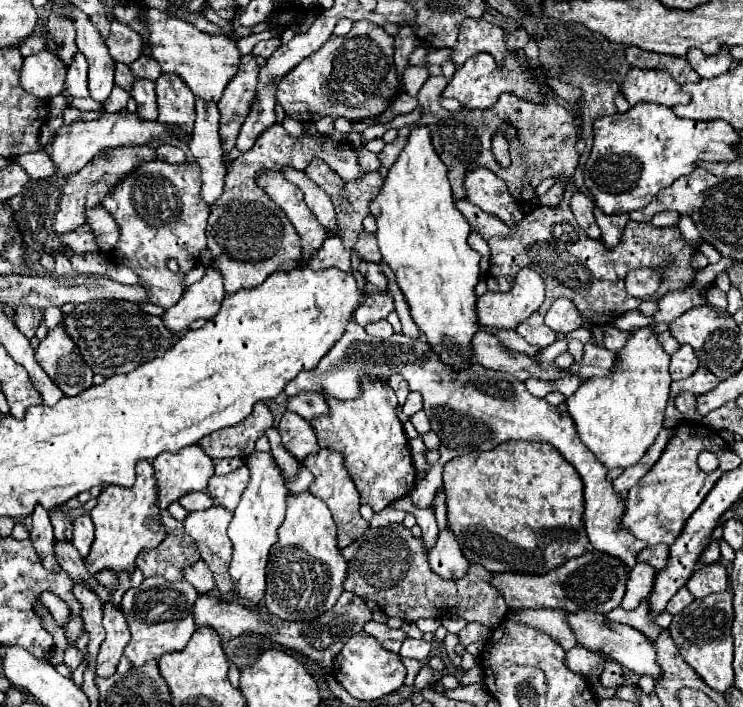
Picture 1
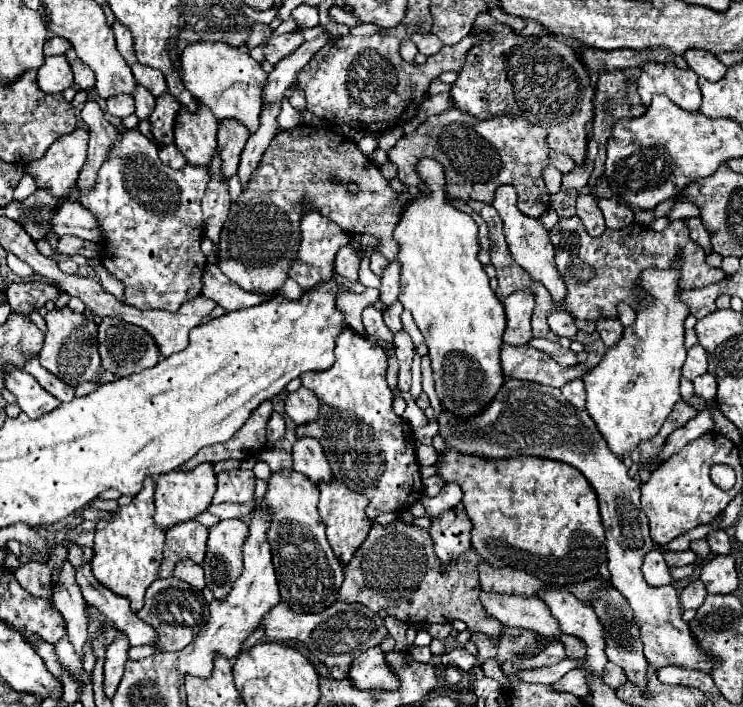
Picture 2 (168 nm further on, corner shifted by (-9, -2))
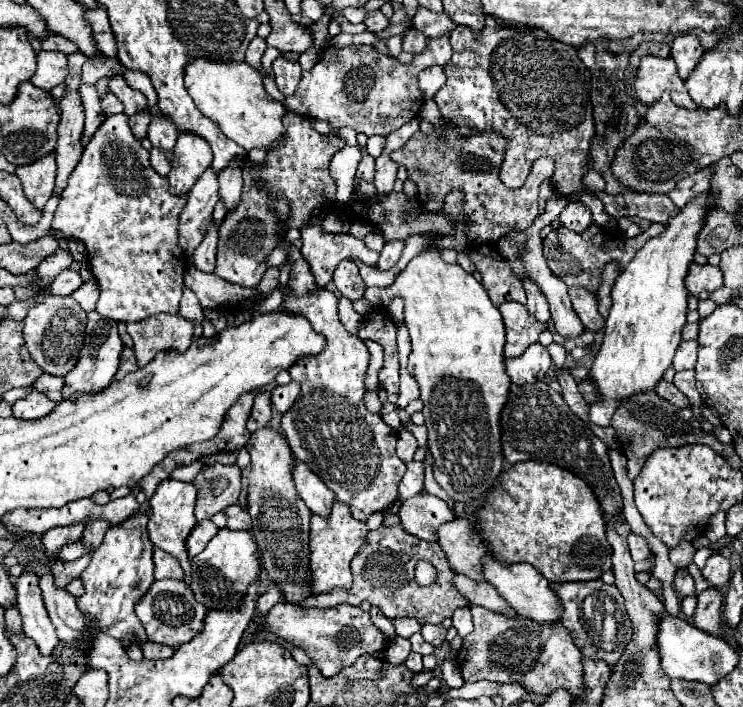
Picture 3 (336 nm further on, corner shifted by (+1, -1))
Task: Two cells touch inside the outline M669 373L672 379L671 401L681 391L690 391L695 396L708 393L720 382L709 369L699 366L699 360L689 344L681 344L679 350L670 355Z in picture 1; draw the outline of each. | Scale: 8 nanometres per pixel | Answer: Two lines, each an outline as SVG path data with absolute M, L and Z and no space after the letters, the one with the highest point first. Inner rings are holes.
M681 344L679 350L670 355L669 373L672 381L681 381L693 375L699 367L699 360L689 344Z
M699 366L697 371L693 372L693 375L686 377L686 379L671 382L670 400L674 401L681 391L690 391L695 396L708 393L708 391L715 389L719 382L719 378L713 375L709 369Z

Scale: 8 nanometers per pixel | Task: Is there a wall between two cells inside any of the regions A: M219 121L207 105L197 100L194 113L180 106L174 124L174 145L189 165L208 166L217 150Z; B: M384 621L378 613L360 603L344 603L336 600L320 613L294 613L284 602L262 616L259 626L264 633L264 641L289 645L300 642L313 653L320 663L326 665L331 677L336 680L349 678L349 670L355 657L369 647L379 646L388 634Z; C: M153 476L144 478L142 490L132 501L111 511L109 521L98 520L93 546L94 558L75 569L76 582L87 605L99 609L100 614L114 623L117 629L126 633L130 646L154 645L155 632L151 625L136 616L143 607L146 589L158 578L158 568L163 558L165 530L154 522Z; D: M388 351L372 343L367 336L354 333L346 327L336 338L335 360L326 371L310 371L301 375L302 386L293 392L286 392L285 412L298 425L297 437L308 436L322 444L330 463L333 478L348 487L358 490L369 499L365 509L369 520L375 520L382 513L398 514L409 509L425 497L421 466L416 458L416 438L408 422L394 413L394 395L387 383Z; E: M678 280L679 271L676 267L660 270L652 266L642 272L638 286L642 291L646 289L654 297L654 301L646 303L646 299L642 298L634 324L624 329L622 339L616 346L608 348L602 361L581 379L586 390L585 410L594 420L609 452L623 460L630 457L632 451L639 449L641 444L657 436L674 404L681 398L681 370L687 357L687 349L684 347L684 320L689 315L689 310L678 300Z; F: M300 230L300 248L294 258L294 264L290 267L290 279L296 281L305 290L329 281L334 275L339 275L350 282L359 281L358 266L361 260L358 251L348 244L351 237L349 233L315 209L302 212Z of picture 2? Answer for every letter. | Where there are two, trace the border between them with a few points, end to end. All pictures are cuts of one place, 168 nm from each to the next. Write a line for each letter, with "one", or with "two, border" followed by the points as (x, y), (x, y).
A: one
B: one
C: two, border (91, 562), (93, 576), (111, 591), (125, 596), (129, 600), (130, 609), (135, 612)
D: two, border (302, 386), (306, 386), (315, 394), (319, 403), (319, 411), (315, 420), (298, 426)
E: one
F: two, border (347, 244), (344, 244), (336, 252), (333, 260), (333, 272), (335, 274)

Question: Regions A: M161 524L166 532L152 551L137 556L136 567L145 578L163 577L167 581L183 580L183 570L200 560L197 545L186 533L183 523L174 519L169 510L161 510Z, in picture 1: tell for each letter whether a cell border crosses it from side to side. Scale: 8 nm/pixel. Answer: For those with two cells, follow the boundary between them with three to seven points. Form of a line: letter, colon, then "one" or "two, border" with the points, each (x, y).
A: one

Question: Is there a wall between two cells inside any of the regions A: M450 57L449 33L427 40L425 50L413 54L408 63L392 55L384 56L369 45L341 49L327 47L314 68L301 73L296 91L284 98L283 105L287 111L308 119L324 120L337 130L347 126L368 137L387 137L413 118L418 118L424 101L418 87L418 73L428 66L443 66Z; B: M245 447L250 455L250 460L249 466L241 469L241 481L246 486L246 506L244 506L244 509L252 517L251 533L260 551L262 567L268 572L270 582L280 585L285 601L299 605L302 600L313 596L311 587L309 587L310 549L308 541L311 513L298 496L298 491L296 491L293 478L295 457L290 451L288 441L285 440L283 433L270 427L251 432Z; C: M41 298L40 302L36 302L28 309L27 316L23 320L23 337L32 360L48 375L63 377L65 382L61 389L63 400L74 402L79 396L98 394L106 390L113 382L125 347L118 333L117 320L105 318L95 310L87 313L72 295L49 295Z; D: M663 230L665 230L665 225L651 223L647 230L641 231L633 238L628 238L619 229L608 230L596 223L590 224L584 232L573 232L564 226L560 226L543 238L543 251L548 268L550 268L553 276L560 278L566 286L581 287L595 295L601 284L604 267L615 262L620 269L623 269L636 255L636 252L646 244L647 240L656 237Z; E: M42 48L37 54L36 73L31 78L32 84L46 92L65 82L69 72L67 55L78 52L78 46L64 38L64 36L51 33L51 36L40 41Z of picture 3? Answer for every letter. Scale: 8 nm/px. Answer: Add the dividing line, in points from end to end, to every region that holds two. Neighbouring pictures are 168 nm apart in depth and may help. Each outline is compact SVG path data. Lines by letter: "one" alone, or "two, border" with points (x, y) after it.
A: one
B: one
C: two, border (87, 313), (84, 325), (84, 343), (79, 349), (72, 368), (62, 376)
D: one
E: two, border (42, 50), (58, 50), (67, 54)

